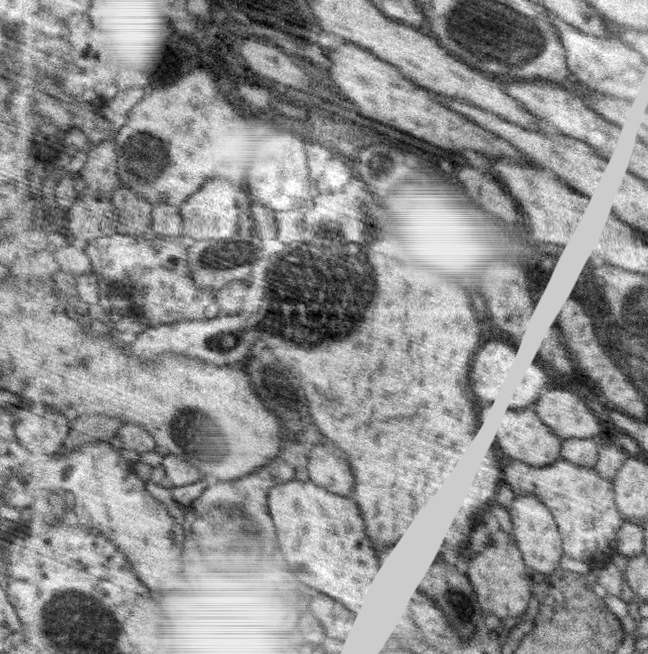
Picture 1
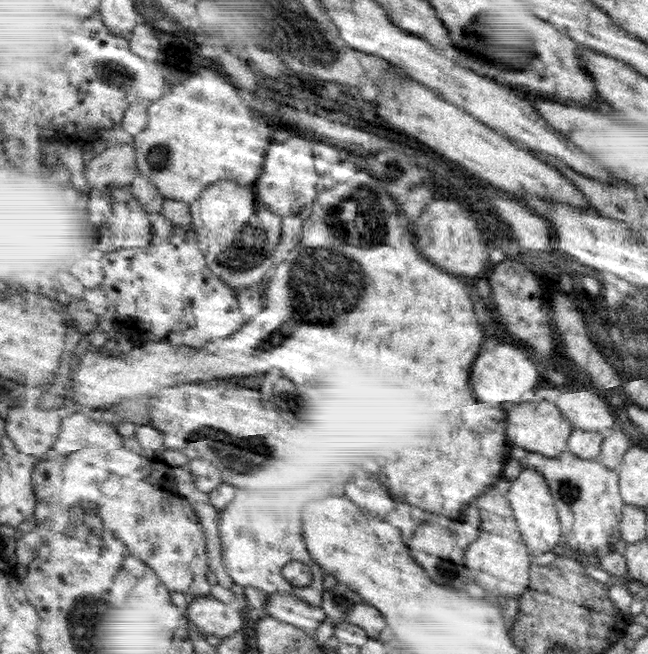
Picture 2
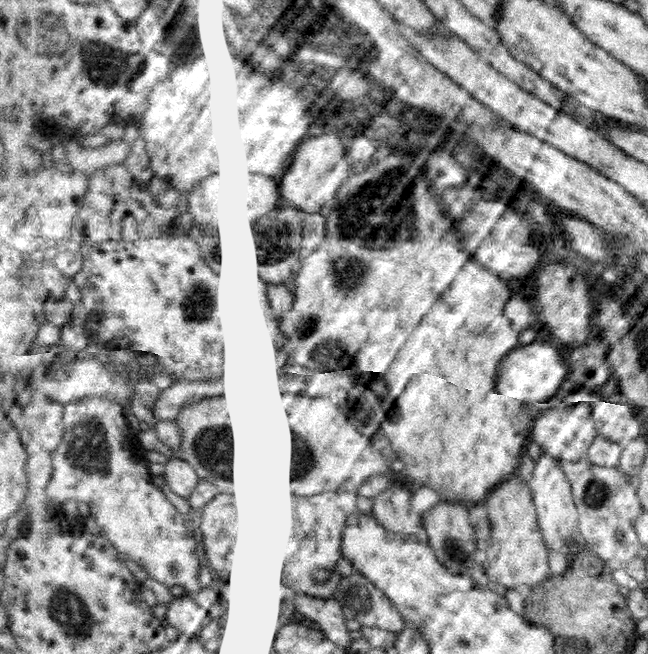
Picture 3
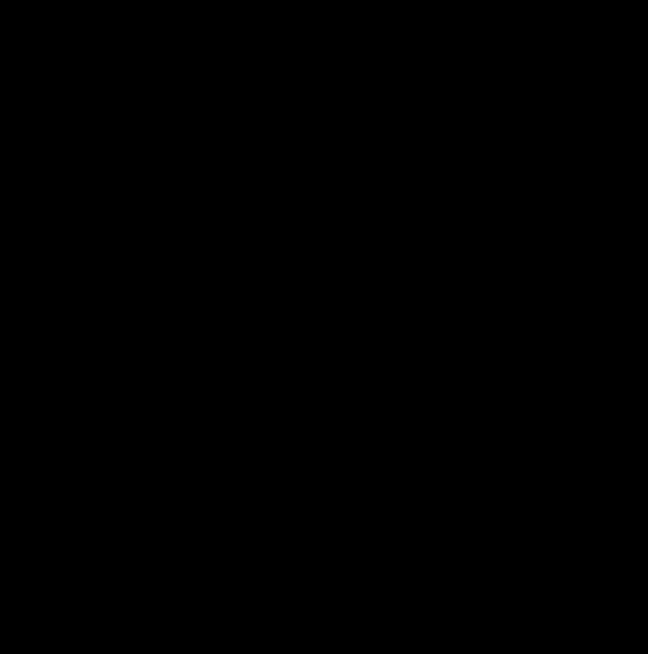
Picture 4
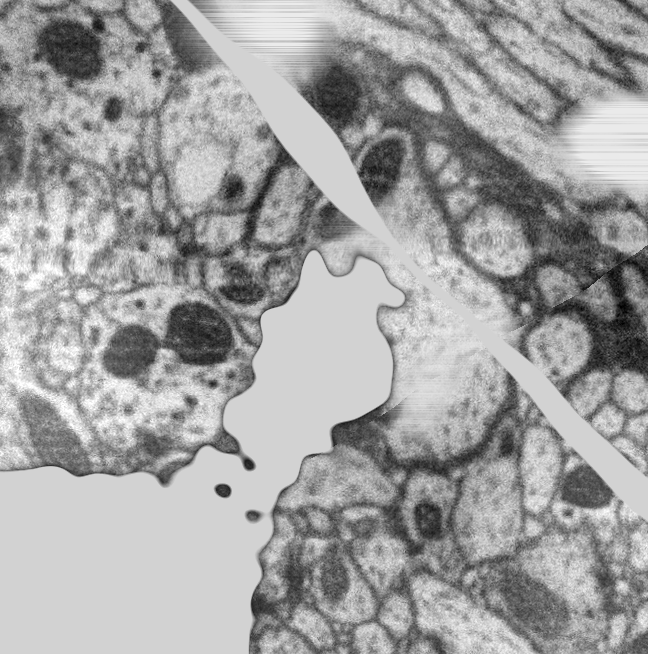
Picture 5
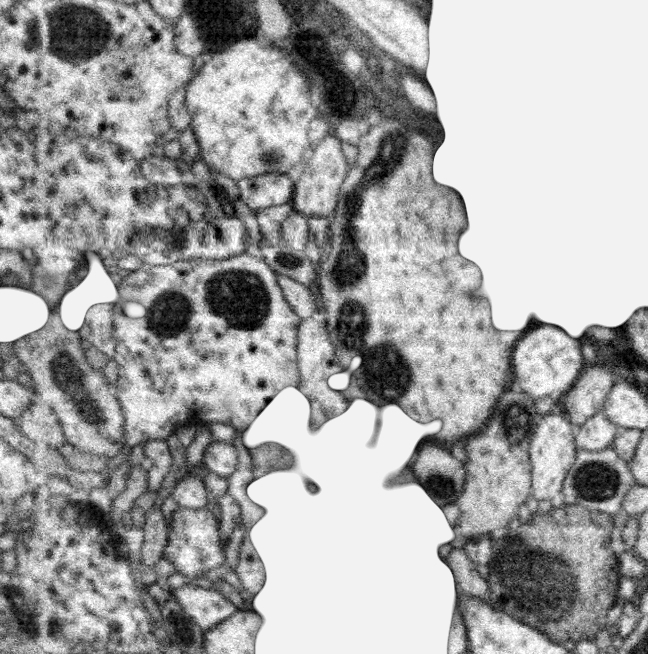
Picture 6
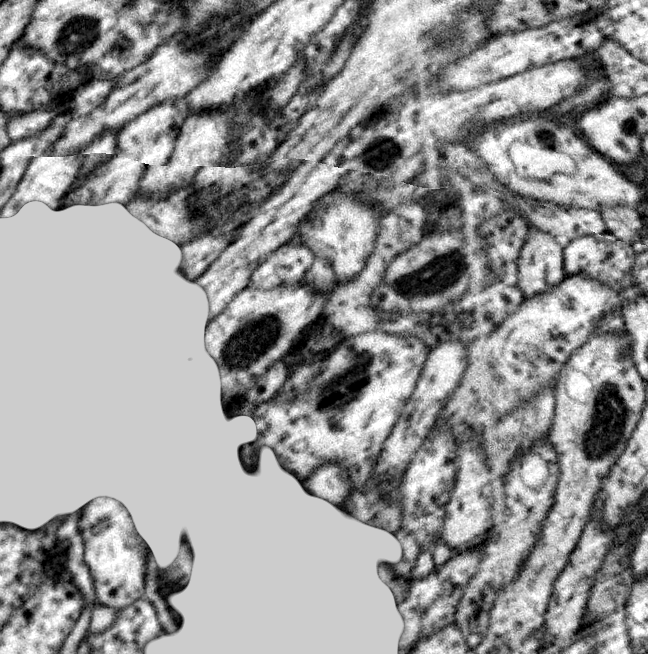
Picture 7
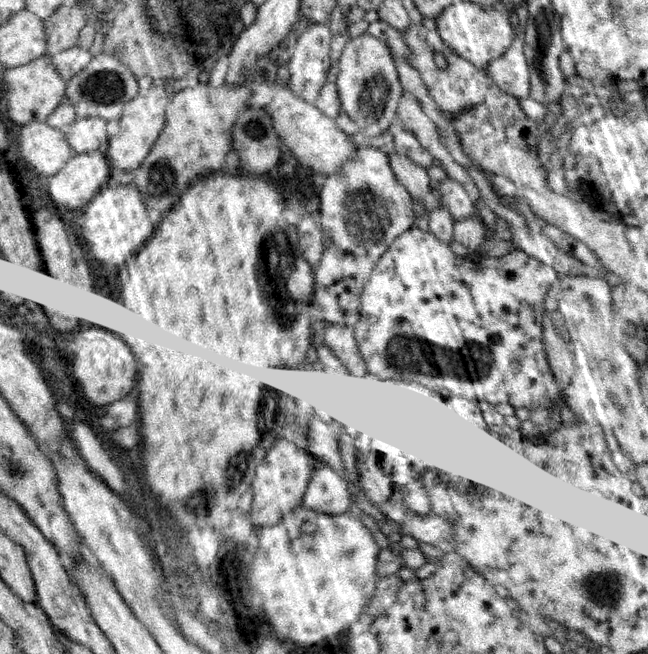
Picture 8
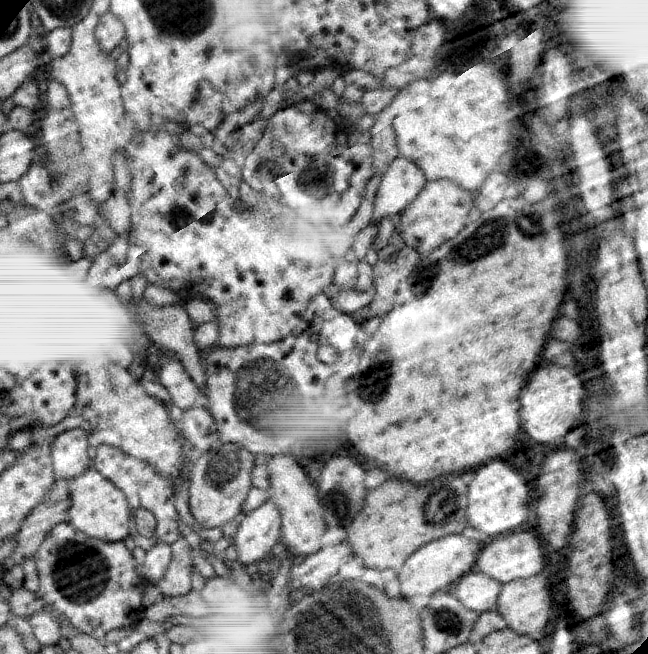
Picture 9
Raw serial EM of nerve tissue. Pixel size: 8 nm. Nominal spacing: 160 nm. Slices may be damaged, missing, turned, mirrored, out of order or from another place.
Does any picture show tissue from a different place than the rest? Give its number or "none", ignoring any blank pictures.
7

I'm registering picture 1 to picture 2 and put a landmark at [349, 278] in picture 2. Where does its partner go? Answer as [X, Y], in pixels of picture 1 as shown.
[354, 274]

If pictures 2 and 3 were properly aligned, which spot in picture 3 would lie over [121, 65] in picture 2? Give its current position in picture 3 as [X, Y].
[119, 57]

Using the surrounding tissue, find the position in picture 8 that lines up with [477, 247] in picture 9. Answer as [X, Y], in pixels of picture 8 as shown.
[229, 464]

